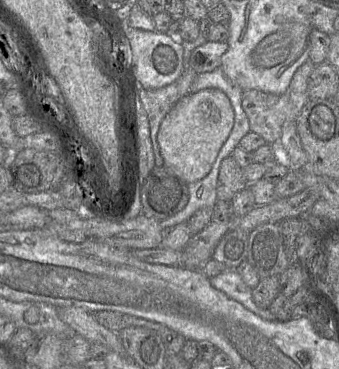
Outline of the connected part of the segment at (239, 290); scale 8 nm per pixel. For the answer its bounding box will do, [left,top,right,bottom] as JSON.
[209,269,278,321]

